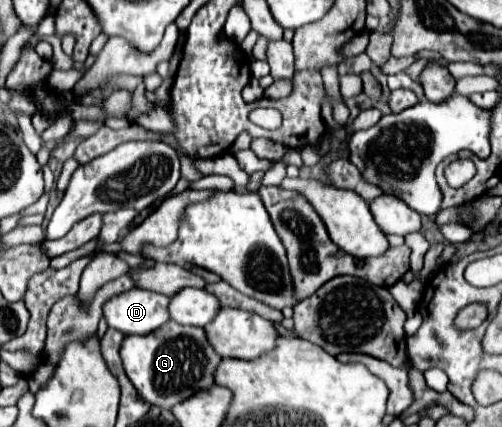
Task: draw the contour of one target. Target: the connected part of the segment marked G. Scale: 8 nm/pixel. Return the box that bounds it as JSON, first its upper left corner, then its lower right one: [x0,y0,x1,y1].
[120,321,222,409]

